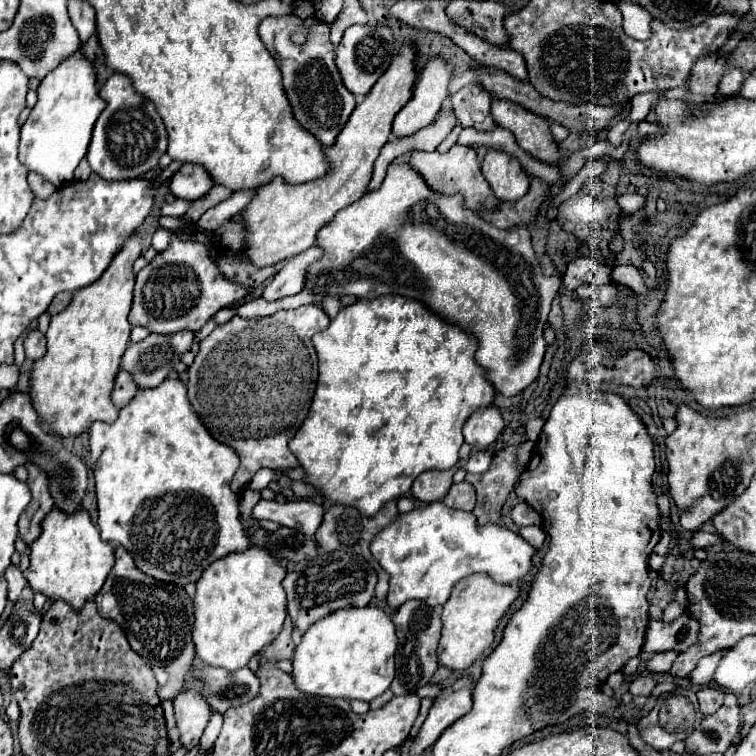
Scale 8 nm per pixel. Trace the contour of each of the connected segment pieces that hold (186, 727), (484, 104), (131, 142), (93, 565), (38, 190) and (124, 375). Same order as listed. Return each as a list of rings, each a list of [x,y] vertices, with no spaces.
[[[195,682],[189,692],[181,692],[173,702],[175,720],[181,734],[181,746],[187,752],[199,744],[199,738],[211,718],[211,710],[199,692],[199,686],[201,682]]]
[[[467,84],[451,96],[455,116],[461,126],[475,130],[493,130],[497,124],[491,118],[491,98],[479,84]]]
[[[113,74],[101,88],[101,96],[107,102],[107,108],[95,122],[91,146],[87,152],[91,170],[105,180],[139,178],[145,172],[155,170],[161,154],[167,150],[167,132],[155,110],[155,104],[137,94],[133,82],[125,74]]]
[[[51,510],[45,516],[43,532],[31,544],[29,568],[23,576],[33,592],[41,592],[51,600],[61,598],[73,606],[73,610],[81,610],[85,602],[95,598],[103,588],[115,558],[113,548],[99,538],[99,530],[91,524],[85,510],[81,510],[81,514],[71,514],[71,518],[63,516],[65,514],[57,514],[57,510]]]
[[[29,172],[28,183],[36,196],[49,196],[56,188],[36,172]]]
[[[121,370],[121,372],[117,374],[115,388],[113,388],[113,394],[111,394],[113,404],[115,404],[117,408],[123,408],[125,404],[129,404],[129,402],[135,398],[137,390],[139,390],[139,386],[135,384],[133,376],[131,376],[127,370]]]

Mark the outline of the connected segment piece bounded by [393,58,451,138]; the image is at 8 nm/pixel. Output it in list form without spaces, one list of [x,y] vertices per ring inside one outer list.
[[[433,58],[427,62],[413,88],[413,98],[393,120],[393,134],[397,138],[413,136],[437,118],[443,100],[449,96],[449,80],[451,72],[443,58]]]

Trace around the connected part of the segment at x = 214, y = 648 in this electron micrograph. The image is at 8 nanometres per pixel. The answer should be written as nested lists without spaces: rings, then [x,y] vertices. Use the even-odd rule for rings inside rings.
[[[253,546],[241,554],[227,554],[225,558],[213,562],[209,570],[197,582],[197,594],[193,598],[193,644],[195,656],[209,666],[219,666],[229,672],[247,666],[247,662],[263,650],[263,646],[271,644],[283,628],[283,620],[287,616],[287,598],[281,586],[287,570],[277,566],[277,560],[259,546]]]

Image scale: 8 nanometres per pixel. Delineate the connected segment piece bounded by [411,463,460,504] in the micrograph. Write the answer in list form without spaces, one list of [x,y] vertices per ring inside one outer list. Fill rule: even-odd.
[[[457,463],[449,470],[427,470],[423,474],[417,476],[417,480],[413,482],[413,496],[419,500],[419,502],[425,502],[425,504],[431,504],[431,502],[439,502],[447,496],[449,488],[451,488],[451,478],[460,466]]]

